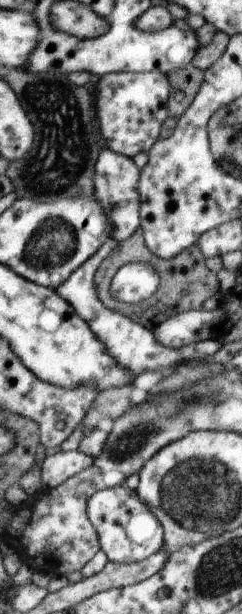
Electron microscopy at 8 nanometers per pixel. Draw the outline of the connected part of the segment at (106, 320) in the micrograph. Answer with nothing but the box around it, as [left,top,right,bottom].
[54,239,223,375]

